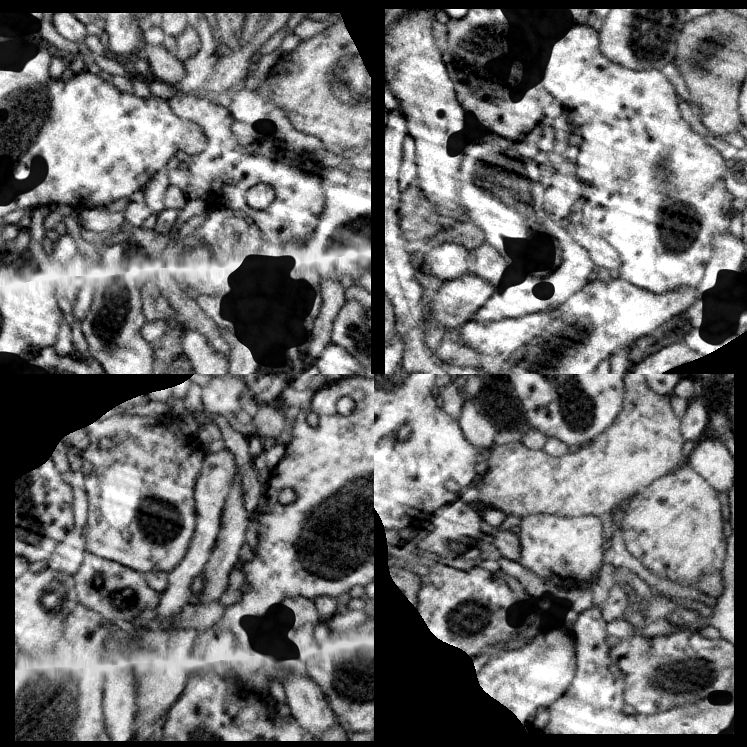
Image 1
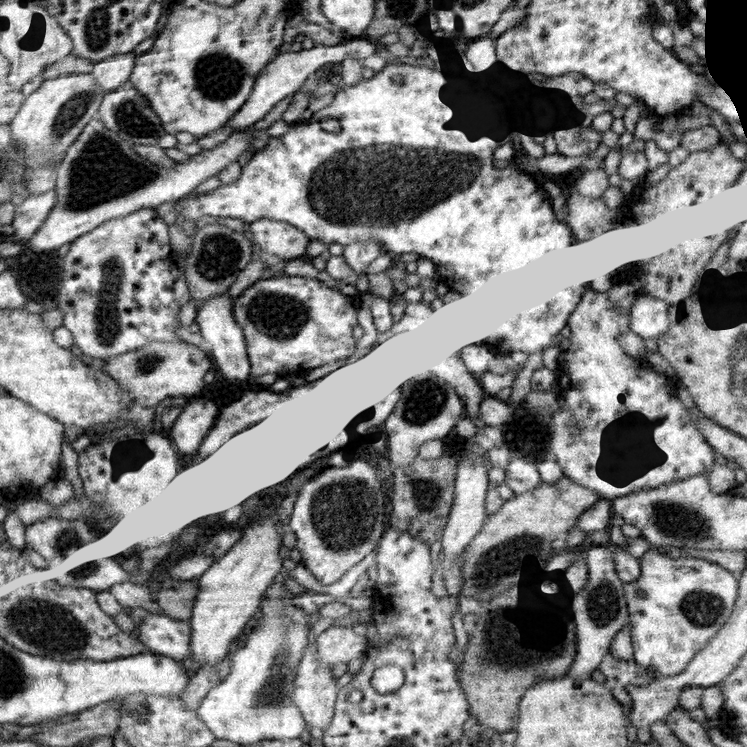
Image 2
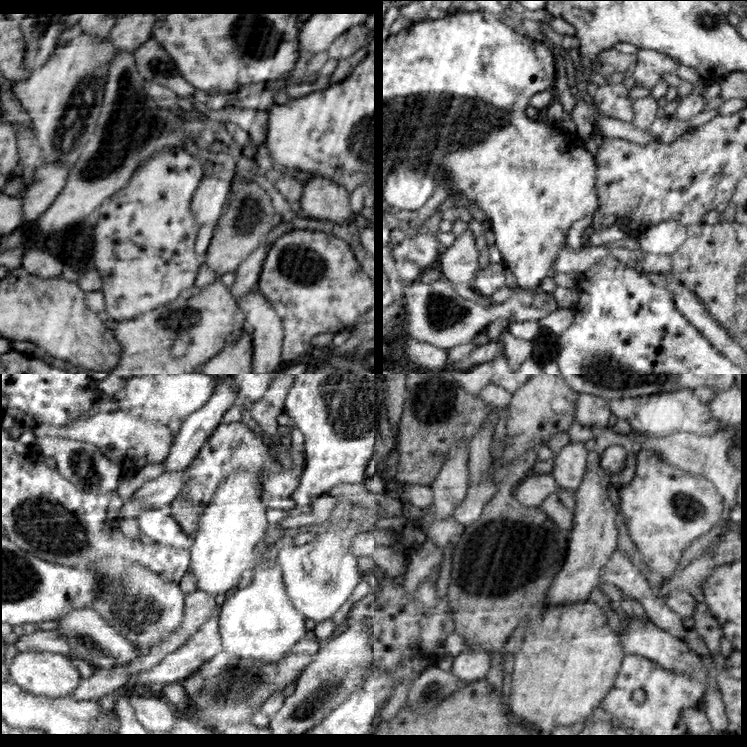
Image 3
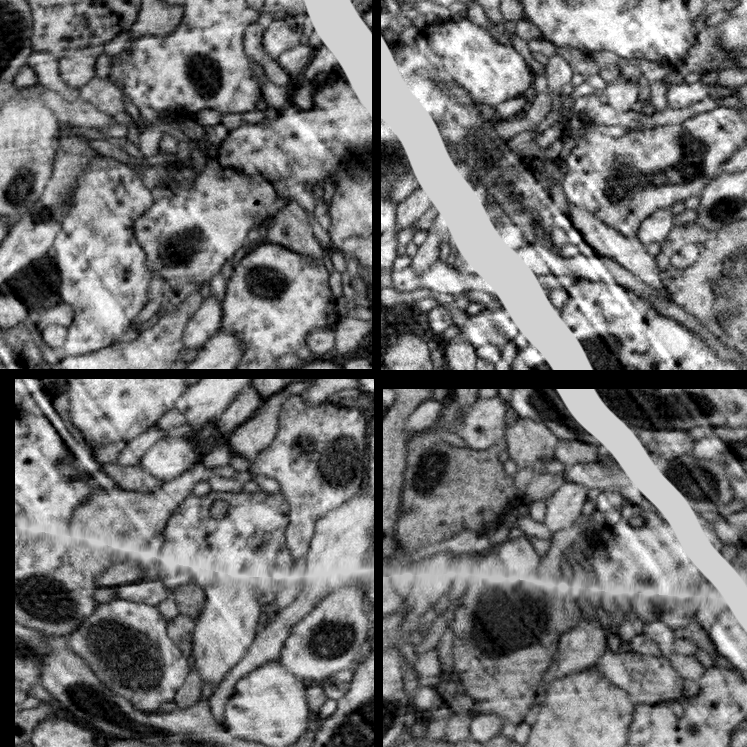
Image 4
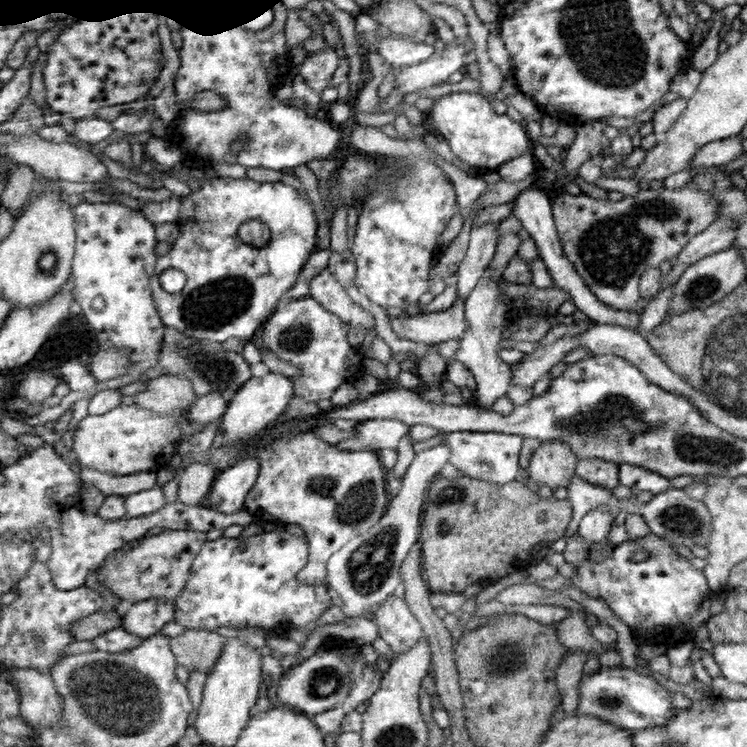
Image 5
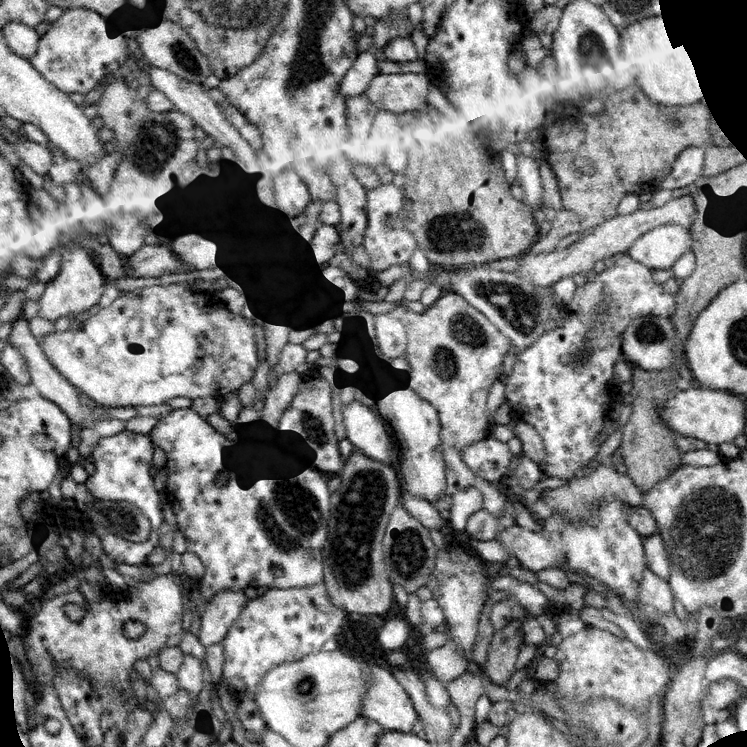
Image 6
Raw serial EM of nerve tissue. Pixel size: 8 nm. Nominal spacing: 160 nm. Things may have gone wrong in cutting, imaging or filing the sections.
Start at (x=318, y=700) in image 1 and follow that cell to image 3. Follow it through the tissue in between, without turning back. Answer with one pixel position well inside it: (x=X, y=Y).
(x=267, y=329)

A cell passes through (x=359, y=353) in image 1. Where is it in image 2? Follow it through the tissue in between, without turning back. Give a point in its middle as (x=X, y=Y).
(x=601, y=611)

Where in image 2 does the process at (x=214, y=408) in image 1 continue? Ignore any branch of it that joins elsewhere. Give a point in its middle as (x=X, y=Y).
(x=350, y=8)

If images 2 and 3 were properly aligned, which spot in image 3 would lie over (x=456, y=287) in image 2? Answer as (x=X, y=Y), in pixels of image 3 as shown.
(x=497, y=240)

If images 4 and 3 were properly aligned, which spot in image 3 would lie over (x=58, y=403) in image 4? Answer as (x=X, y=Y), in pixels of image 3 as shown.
(x=82, y=354)

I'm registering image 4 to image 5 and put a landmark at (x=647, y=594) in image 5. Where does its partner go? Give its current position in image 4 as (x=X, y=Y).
(x=626, y=563)

